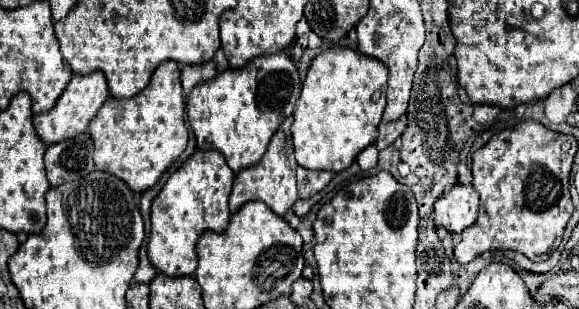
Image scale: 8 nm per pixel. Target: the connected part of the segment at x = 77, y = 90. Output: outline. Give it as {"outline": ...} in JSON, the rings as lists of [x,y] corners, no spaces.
{"outline":[[[91,72],[91,74],[73,74],[71,82],[67,84],[67,88],[63,90],[63,94],[59,96],[57,104],[41,114],[35,114],[33,118],[33,126],[39,134],[39,138],[45,144],[57,144],[63,142],[67,138],[73,138],[81,132],[87,130],[91,118],[97,114],[97,110],[101,108],[101,104],[109,98],[109,90],[107,90],[107,78],[103,72]]]}

